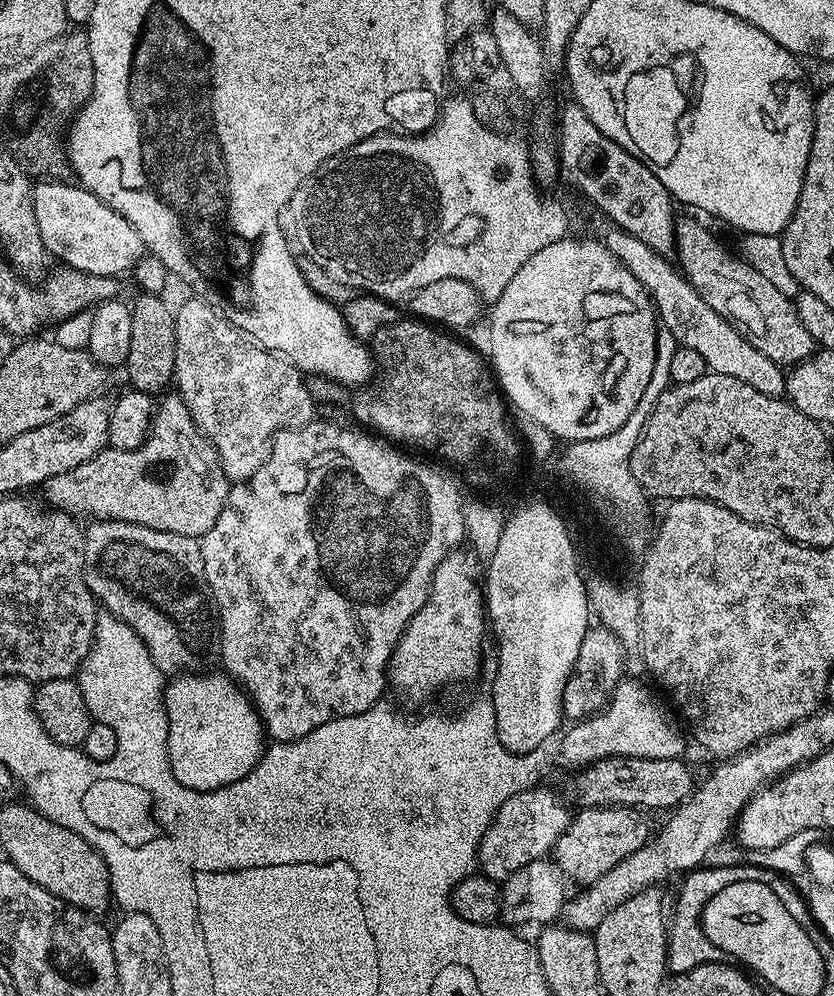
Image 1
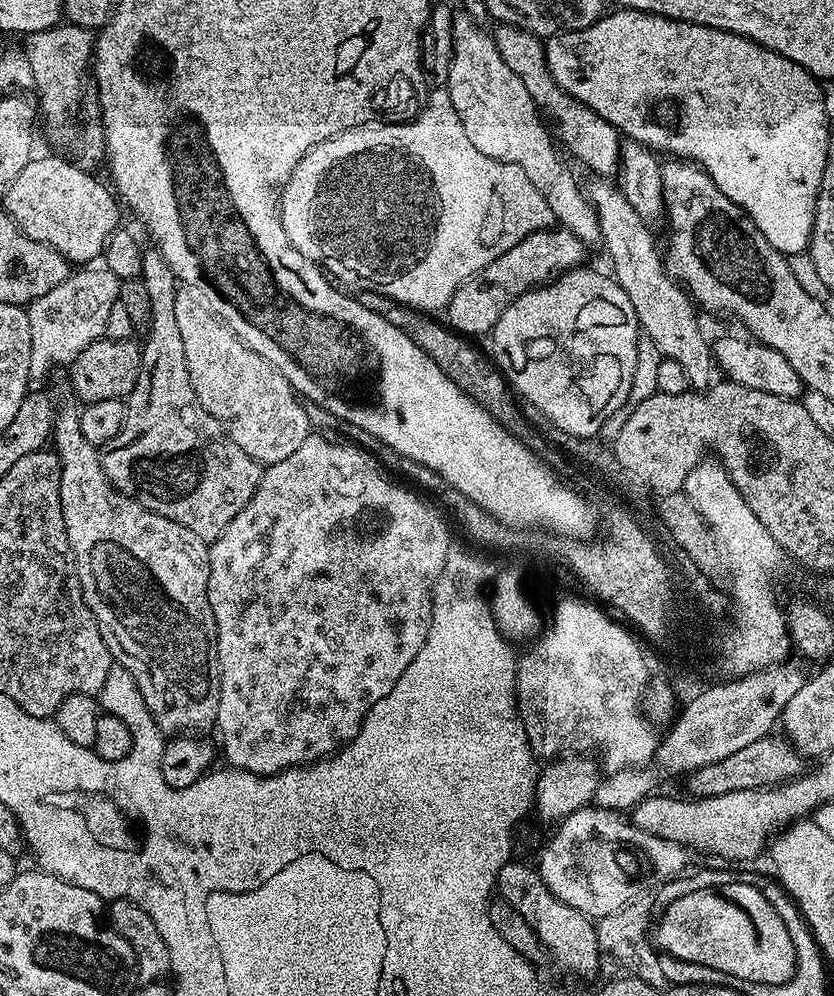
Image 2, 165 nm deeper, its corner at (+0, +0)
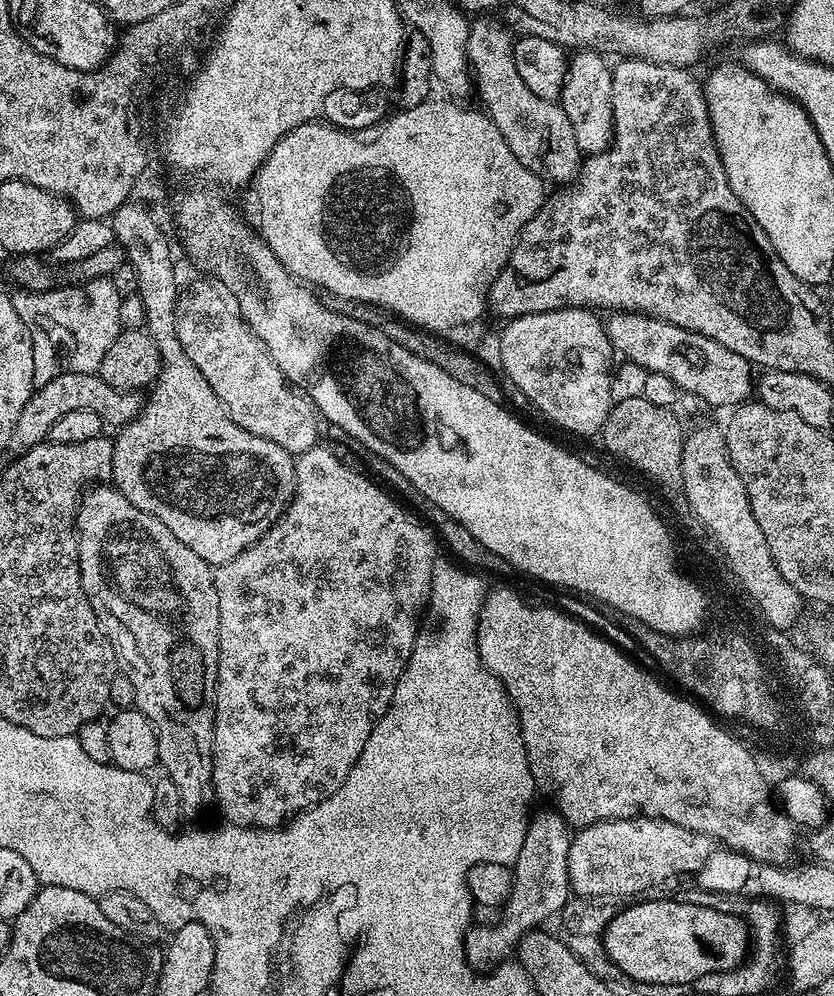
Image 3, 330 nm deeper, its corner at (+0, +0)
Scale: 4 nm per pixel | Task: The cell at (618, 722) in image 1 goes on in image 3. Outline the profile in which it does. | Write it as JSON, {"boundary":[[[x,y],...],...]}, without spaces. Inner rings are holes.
{"boundary":[[[537,811],[528,821],[522,850],[512,868],[512,889],[503,901],[504,916],[493,924],[473,923],[464,936],[464,957],[473,970],[488,970],[504,963],[520,945],[520,939],[530,931],[539,929],[543,920],[559,917],[562,906],[570,899],[568,883],[568,855],[572,845],[570,825],[559,811]]]}

